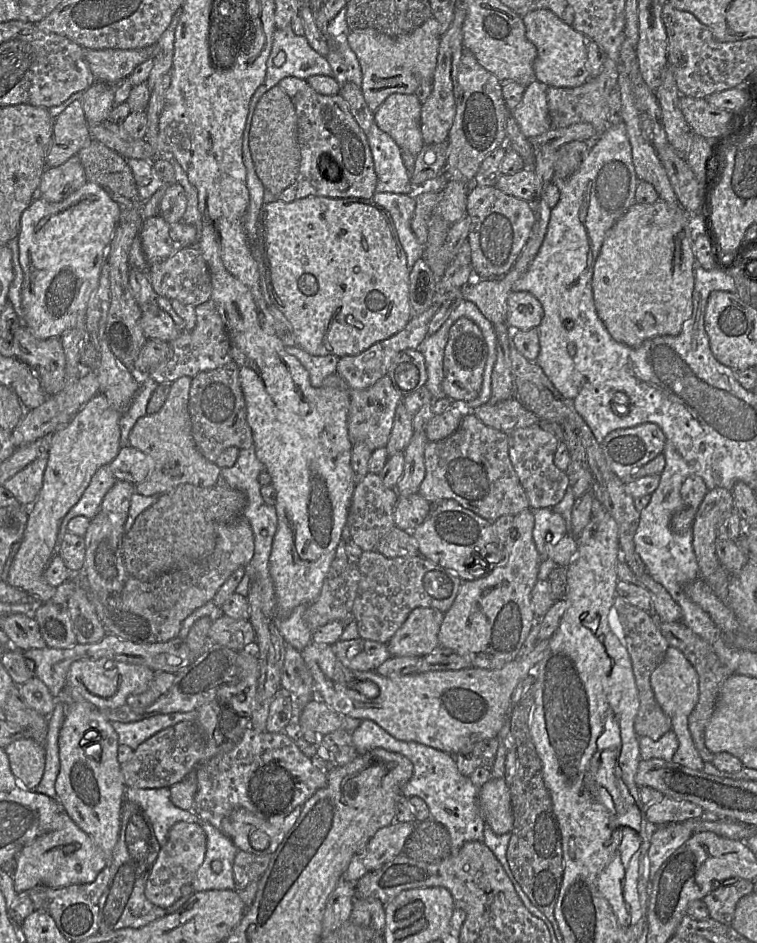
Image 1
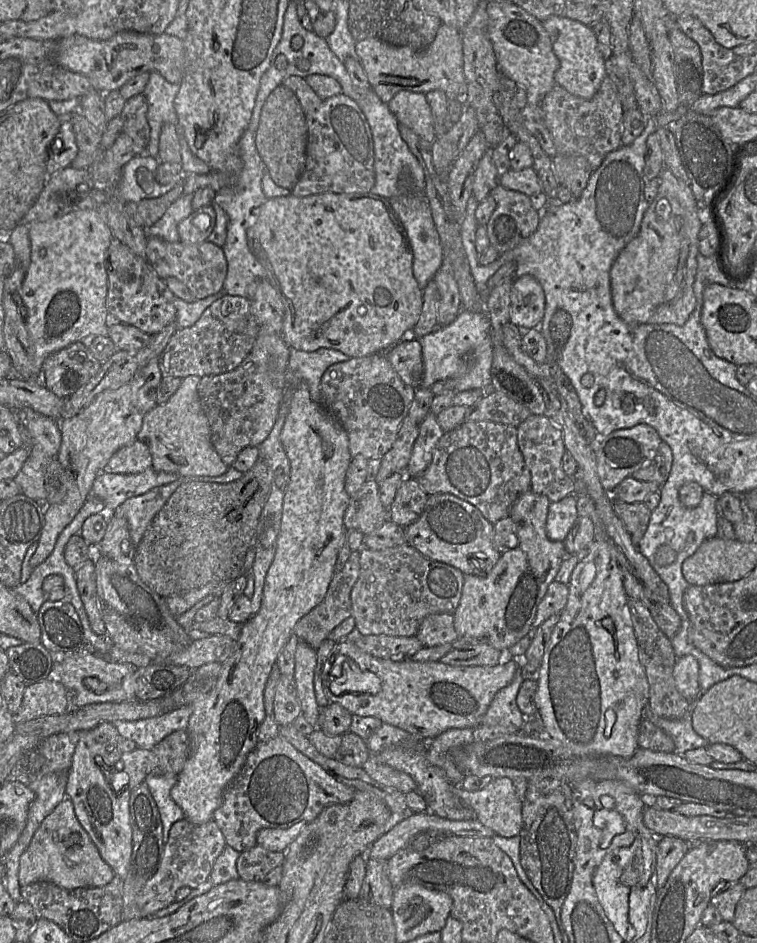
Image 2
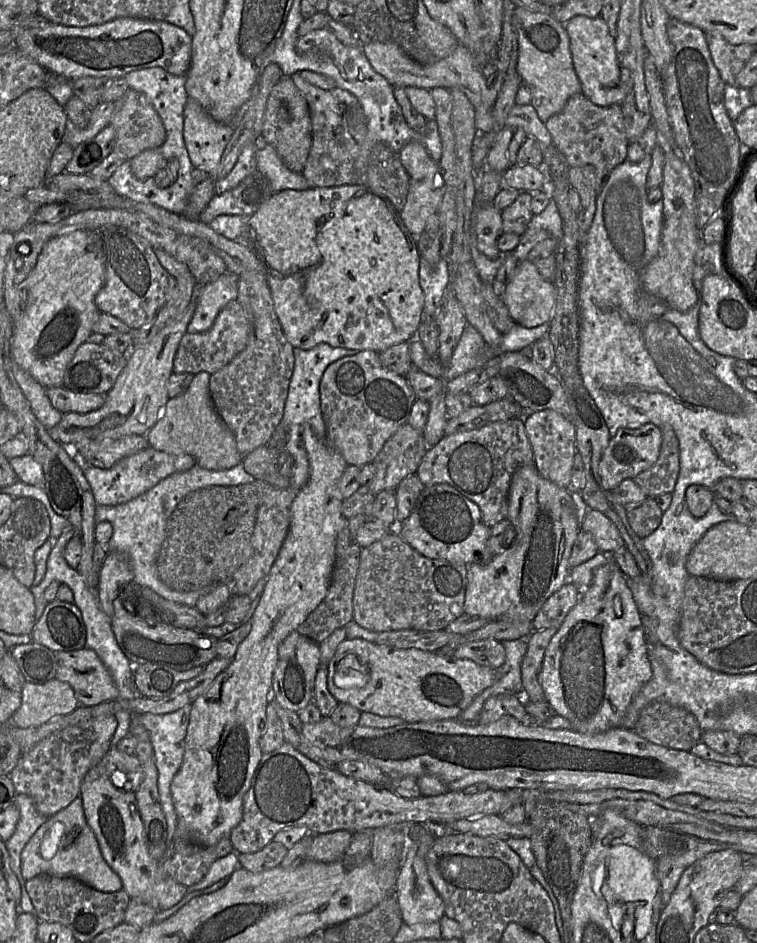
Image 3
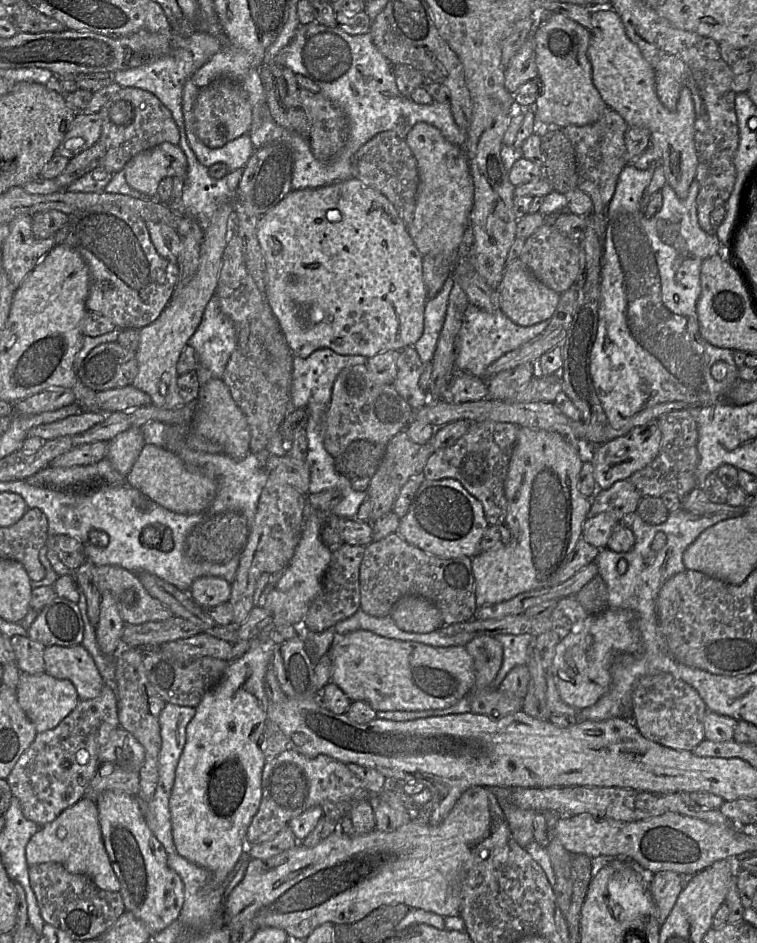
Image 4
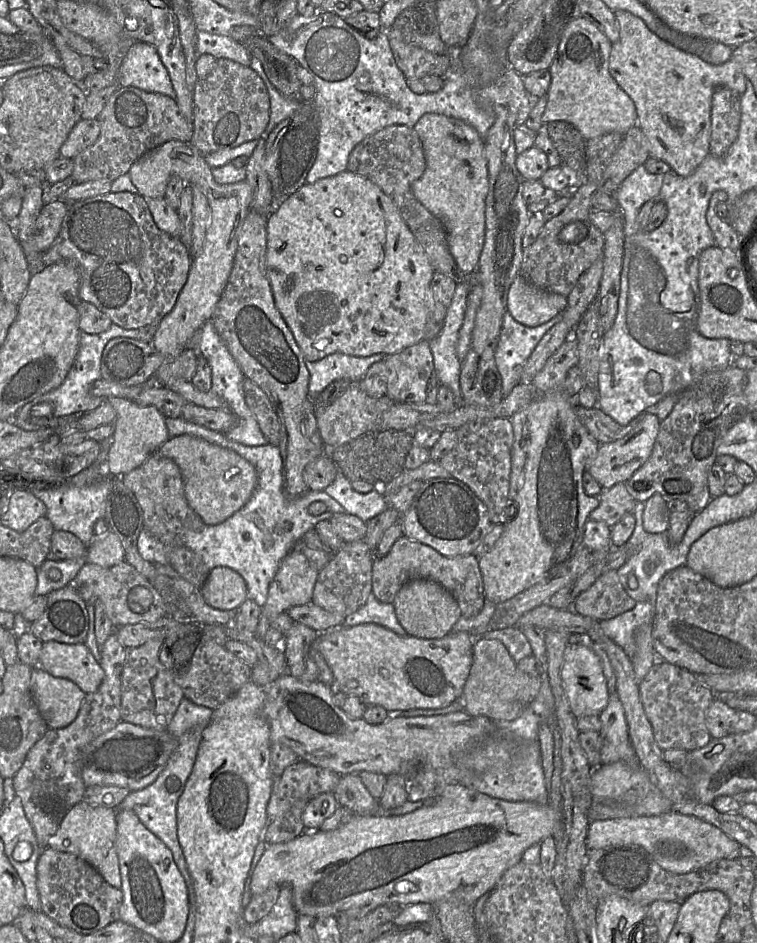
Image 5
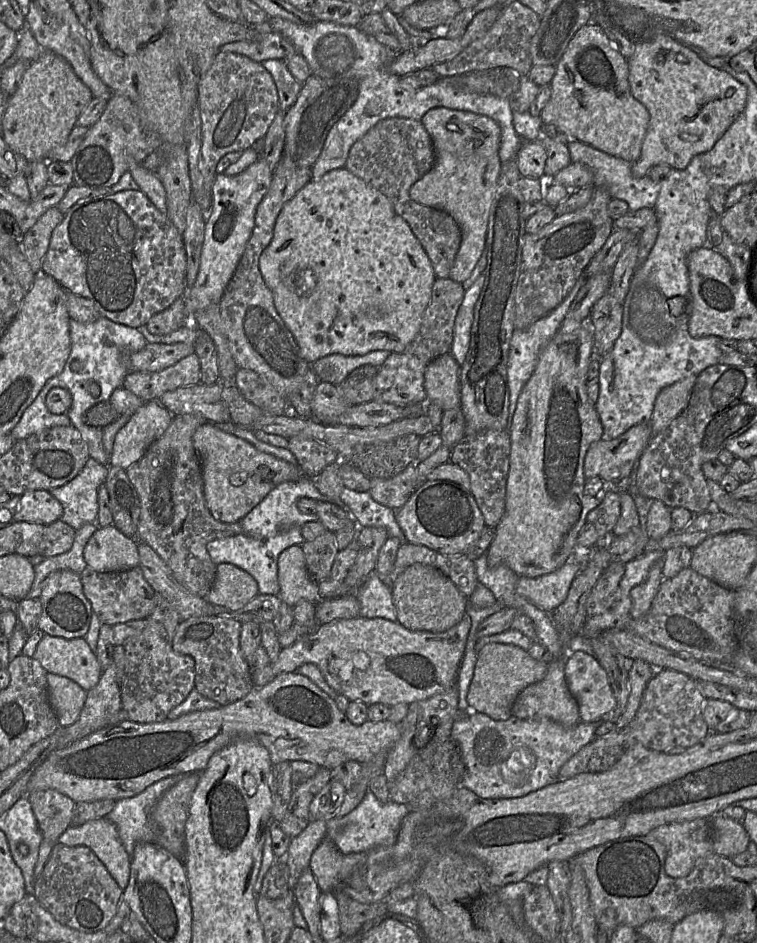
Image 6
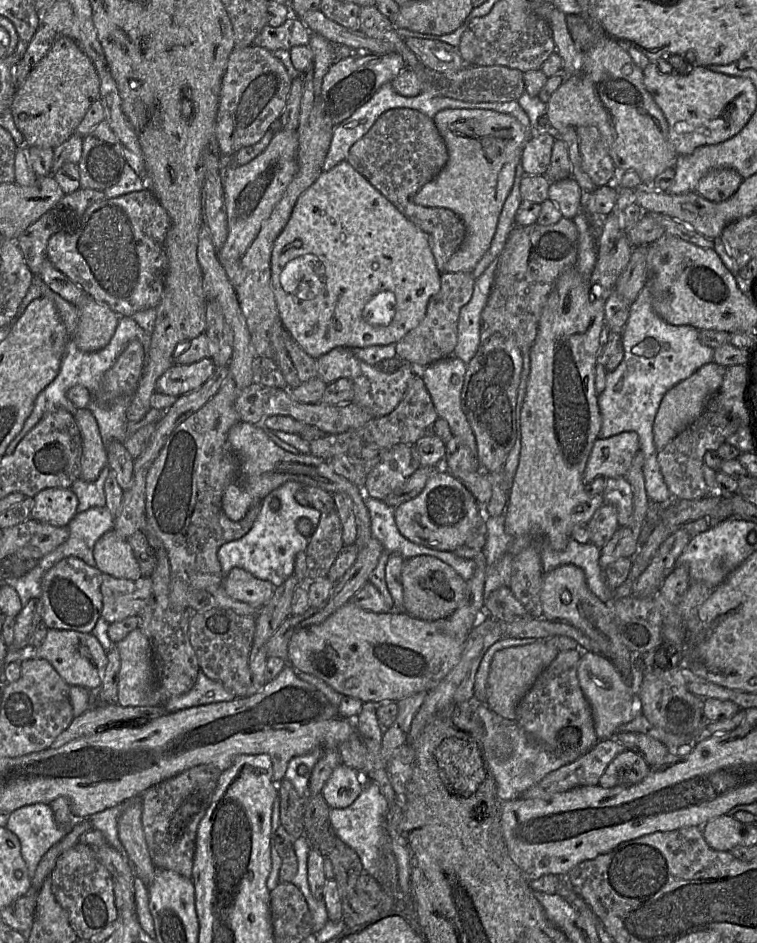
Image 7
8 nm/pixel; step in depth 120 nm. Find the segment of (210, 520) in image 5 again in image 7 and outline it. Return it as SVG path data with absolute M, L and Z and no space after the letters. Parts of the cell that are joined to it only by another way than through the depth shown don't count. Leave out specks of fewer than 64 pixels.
M238 422L228 432L230 448L240 459L240 475L224 491L222 508L232 521L240 521L246 516L251 506L262 501L270 492L288 481L300 483L302 486L314 486L330 492L347 494L354 503L357 522L357 538L355 544L364 546L372 536L369 511L364 503L365 492L345 477L335 473L328 461L312 454L293 454L285 451L272 441L269 433L261 424Z

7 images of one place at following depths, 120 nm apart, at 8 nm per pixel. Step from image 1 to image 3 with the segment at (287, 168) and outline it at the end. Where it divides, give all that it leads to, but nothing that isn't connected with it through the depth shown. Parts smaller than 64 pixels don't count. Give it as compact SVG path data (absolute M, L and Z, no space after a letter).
M282 76L269 94L261 139L275 148L287 168L302 172L311 148L312 126L307 102L290 76Z

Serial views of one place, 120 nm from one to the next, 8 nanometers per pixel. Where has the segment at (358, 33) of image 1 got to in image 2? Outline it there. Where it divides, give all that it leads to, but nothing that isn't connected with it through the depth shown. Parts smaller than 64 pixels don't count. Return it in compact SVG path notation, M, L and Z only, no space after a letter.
M441 24L434 41L423 50L392 45L372 37L356 41L355 52L370 87L384 103L388 103L401 90L423 94L431 90L441 90L449 98L463 97L467 92L463 72L462 32L456 27Z

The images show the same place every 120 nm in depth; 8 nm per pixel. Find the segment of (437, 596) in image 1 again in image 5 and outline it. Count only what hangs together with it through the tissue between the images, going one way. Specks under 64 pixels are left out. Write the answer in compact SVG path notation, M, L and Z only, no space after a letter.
M402 535L385 556L374 557L371 593L380 602L392 603L399 589L413 579L427 579L443 586L457 601L462 617L474 617L483 608L483 580L478 557L473 554L445 557L430 546Z

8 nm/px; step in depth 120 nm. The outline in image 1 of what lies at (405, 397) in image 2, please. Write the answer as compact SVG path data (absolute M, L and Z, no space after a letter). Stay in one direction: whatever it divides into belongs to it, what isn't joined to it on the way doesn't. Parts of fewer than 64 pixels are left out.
M335 372L324 379L322 386L348 392L350 398L348 435L352 446L356 443L363 443L372 452L386 446L393 426L396 407L403 401L403 397L394 389L388 375L381 377L366 389L356 390L349 388L345 380Z

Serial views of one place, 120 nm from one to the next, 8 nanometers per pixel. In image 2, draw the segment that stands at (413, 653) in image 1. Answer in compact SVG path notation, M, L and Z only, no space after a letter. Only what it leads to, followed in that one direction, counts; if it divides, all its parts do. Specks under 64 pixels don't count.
M431 614L425 617L415 635L423 647L452 643L457 638L452 614Z

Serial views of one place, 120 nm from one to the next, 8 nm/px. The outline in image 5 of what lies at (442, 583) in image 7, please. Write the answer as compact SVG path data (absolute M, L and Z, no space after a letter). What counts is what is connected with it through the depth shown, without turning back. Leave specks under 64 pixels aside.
M413 579L406 582L396 593L392 602L395 615L410 636L419 638L442 638L451 632L461 617L455 598L440 584L427 579Z

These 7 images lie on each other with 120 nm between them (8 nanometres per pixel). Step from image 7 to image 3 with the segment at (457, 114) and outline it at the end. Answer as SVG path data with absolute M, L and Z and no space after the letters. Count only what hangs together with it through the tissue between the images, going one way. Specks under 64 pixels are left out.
M412 141L405 145L400 151L400 160L410 180L405 205L398 215L408 232L417 242L429 218L437 213L441 205L444 183L440 174L438 162L431 158L424 145L420 142Z

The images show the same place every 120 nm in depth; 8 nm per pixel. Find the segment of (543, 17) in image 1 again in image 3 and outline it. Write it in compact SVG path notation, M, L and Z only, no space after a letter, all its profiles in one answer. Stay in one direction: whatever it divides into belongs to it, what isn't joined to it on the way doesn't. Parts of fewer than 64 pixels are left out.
M576 16L564 24L569 36L573 67L581 84L581 93L593 104L606 107L621 105L624 91L620 84L620 68L615 38L609 34L606 22L600 17Z

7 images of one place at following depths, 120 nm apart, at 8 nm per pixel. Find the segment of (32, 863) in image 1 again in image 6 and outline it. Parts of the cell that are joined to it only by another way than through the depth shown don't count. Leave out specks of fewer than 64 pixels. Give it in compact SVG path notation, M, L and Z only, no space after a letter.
M107 818L88 821L82 825L70 825L59 837L59 844L66 846L87 846L104 864L121 889L125 889L130 877L130 856L127 854L115 825Z

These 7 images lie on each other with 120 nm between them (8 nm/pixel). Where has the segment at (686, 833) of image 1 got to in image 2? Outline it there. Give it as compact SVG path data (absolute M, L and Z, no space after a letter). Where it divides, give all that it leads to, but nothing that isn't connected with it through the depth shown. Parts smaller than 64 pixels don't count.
M657 836L655 887L662 888L673 869L687 853L690 844L673 836Z

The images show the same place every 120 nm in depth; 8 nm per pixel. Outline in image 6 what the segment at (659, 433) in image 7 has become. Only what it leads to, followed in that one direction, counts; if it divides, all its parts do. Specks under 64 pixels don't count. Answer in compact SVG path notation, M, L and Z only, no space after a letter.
M691 375L659 392L650 421L652 436L665 430L686 409L696 380L697 376Z

